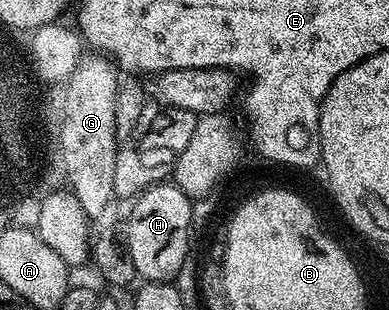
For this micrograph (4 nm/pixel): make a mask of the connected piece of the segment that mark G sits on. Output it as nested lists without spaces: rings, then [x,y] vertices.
[[[91,53],[91,56],[89,56],[89,54],[84,56],[80,63],[76,65],[75,71],[73,71],[68,80],[64,82],[63,89],[65,90],[65,95],[50,95],[49,99],[41,99],[39,104],[41,104],[43,111],[45,111],[45,121],[47,121],[47,125],[49,125],[49,127],[55,127],[55,129],[59,131],[61,139],[63,139],[63,149],[65,149],[65,161],[67,161],[68,175],[71,175],[69,179],[70,190],[81,202],[84,213],[88,215],[90,219],[97,219],[97,217],[101,216],[106,211],[110,201],[113,201],[115,197],[114,173],[117,152],[119,150],[117,132],[115,131],[115,103],[117,102],[117,92],[120,89],[119,71],[109,58],[97,53]]]

